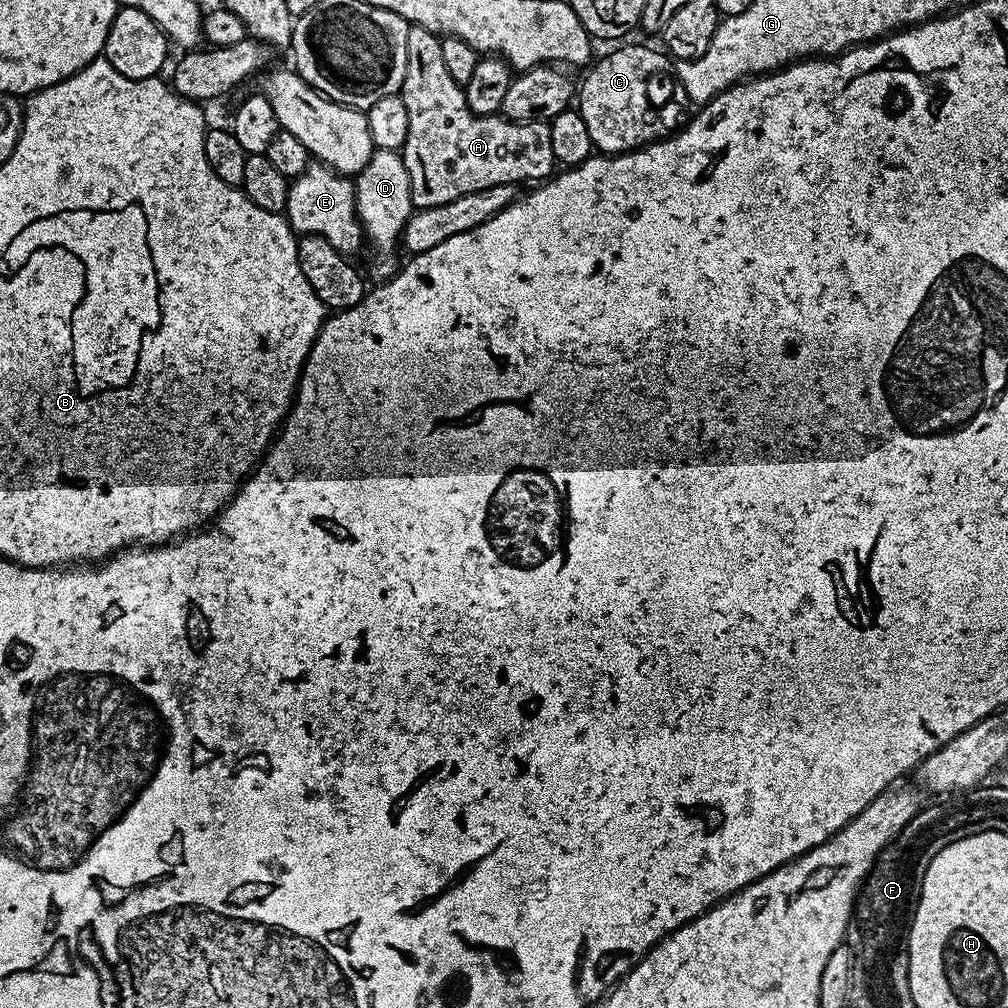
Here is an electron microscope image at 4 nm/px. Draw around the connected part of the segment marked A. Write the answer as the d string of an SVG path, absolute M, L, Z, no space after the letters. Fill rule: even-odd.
M417 24L406 34L406 78L398 95L406 102L406 114L410 118L410 130L406 130L406 142L402 155L406 162L406 174L410 174L412 202L417 209L442 206L462 198L462 194L474 194L474 190L486 190L486 186L503 184L519 185L520 180L540 182L551 177L556 159L550 146L550 130L543 120L529 124L515 124L503 115L475 116L466 106L464 89L450 78L442 63L441 37Z

